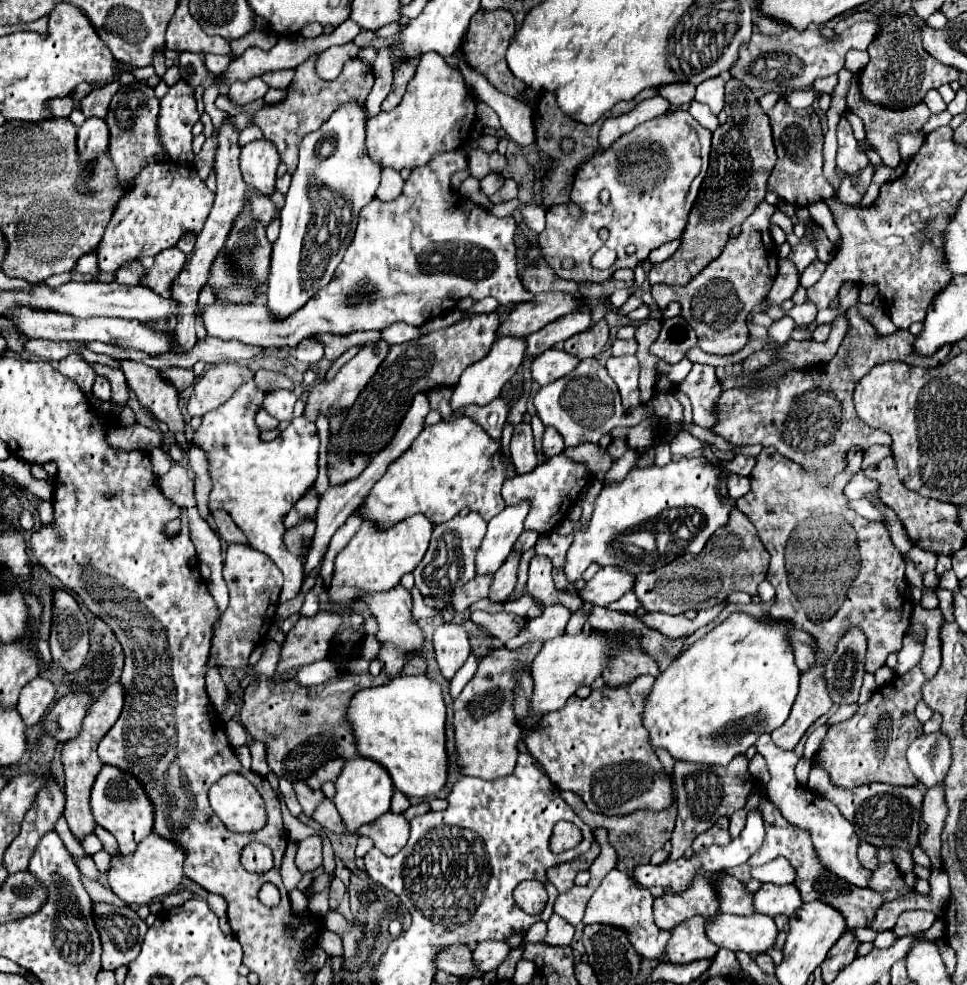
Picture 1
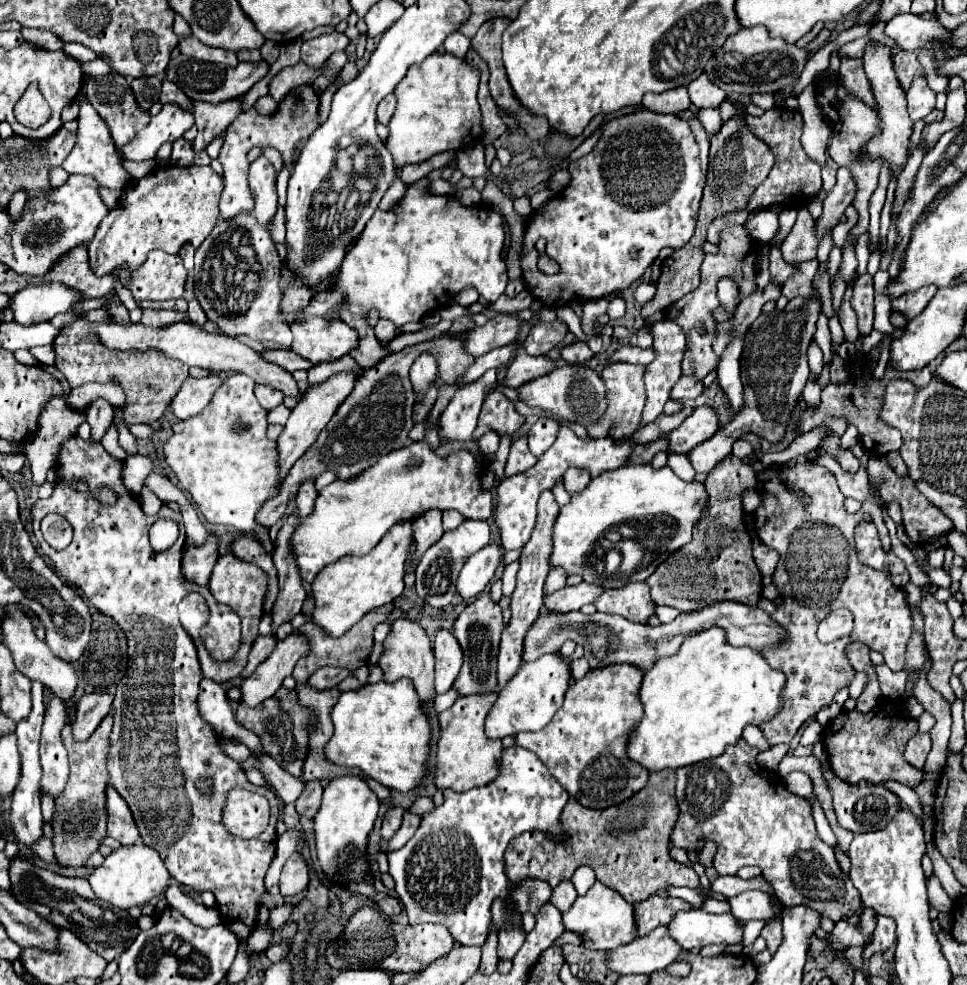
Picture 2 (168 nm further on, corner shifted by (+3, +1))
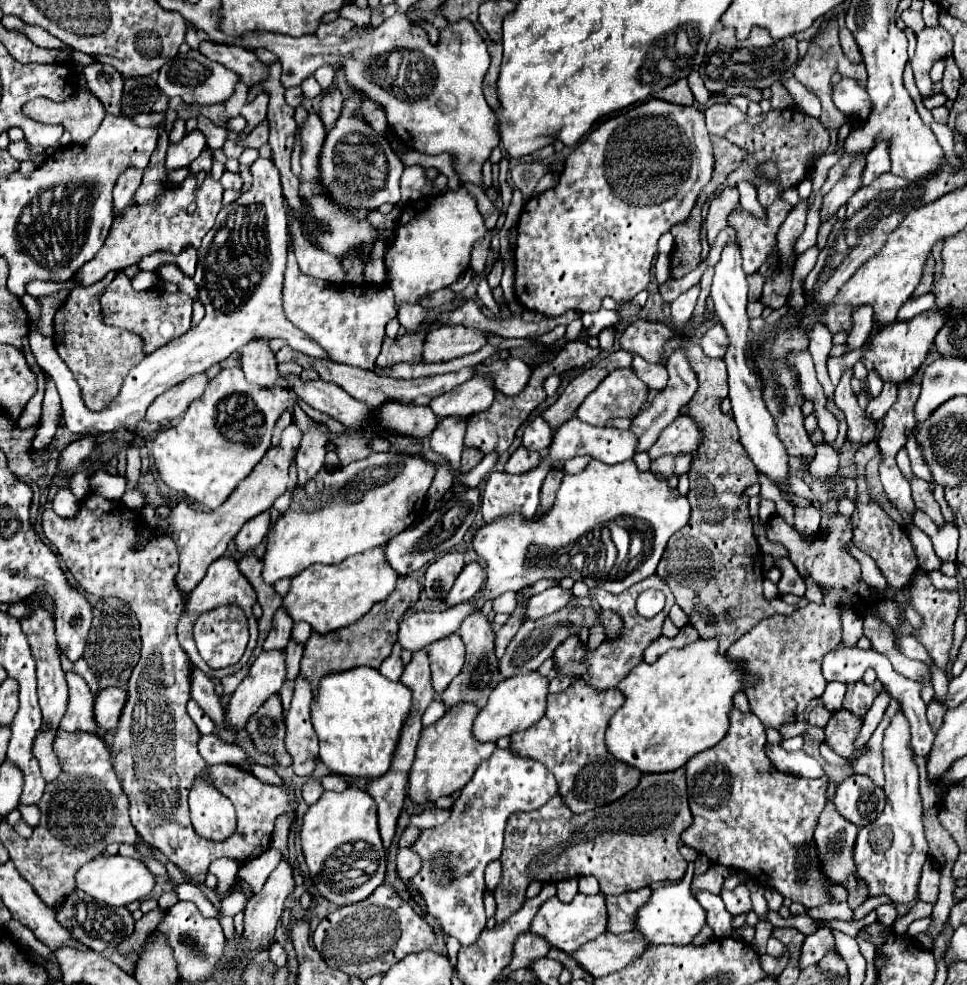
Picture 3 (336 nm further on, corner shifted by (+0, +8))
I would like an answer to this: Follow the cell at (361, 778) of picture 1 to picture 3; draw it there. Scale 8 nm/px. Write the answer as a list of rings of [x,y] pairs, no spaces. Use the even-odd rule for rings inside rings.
[[[347,787],[341,793],[323,791],[321,799],[315,805],[311,805],[303,817],[301,847],[303,847],[305,861],[309,865],[309,873],[313,877],[315,887],[327,901],[335,903],[337,907],[351,905],[369,897],[385,879],[385,847],[379,835],[377,805],[365,789]]]

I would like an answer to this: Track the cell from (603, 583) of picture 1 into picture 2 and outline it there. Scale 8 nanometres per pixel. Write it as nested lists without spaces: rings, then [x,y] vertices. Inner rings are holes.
[[[578,584],[578,586],[566,586],[556,590],[554,594],[544,598],[544,606],[550,612],[572,612],[572,610],[580,610],[584,604],[594,602],[604,590],[596,584]]]

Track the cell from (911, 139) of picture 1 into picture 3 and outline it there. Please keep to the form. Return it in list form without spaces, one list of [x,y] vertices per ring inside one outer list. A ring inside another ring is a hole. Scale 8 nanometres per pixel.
[[[831,19],[827,29],[813,41],[813,45],[809,47],[807,55],[803,57],[803,61],[799,61],[799,65],[795,67],[795,79],[799,83],[803,83],[803,87],[807,87],[807,91],[811,91],[813,95],[819,97],[821,105],[823,105],[823,113],[821,113],[821,123],[827,127],[827,129],[841,129],[841,125],[849,125],[849,129],[853,131],[855,127],[861,125],[861,119],[853,117],[853,115],[845,115],[841,113],[835,103],[833,103],[833,83],[831,83],[831,77],[833,73],[839,73],[841,77],[851,77],[855,81],[859,81],[861,87],[865,87],[867,83],[867,71],[865,71],[865,65],[863,63],[851,63],[843,51],[841,51],[841,45],[839,45],[839,27],[837,27],[837,21]]]

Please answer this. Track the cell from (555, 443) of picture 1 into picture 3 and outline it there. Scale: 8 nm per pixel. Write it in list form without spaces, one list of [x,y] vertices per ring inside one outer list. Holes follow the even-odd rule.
[[[539,415],[525,427],[523,445],[533,451],[545,451],[547,445],[551,445],[551,437],[553,437],[551,425]]]

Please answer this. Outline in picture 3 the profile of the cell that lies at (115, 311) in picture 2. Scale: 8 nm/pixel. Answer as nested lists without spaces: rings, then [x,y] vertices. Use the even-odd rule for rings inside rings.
[[[119,271],[107,285],[99,301],[105,323],[141,335],[145,341],[145,353],[153,353],[191,329],[191,297],[187,293],[163,293],[157,289],[133,291],[129,289],[129,277],[123,271]]]

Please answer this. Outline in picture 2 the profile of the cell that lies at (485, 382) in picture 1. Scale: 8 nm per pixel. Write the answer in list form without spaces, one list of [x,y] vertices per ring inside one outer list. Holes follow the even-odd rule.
[[[488,370],[480,380],[458,388],[440,414],[440,440],[470,440],[482,408],[484,390],[496,384],[496,370]]]

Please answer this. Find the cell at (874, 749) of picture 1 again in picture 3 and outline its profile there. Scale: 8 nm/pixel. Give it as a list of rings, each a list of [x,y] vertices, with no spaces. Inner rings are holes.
[[[841,709],[841,711],[835,711],[825,727],[825,743],[841,757],[845,759],[859,759],[867,749],[861,747],[857,749],[855,747],[855,741],[859,737],[859,731],[861,731],[861,725],[863,725],[863,719],[859,719],[857,715],[853,715],[851,711],[847,709]]]

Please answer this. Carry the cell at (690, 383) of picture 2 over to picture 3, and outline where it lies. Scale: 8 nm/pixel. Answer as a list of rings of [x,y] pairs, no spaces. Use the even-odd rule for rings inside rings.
[[[635,355],[633,367],[635,367],[635,371],[639,373],[639,377],[641,377],[651,389],[661,391],[661,389],[667,387],[667,371],[665,371],[665,367],[659,367],[659,363],[653,365],[653,363],[645,361],[643,357]]]

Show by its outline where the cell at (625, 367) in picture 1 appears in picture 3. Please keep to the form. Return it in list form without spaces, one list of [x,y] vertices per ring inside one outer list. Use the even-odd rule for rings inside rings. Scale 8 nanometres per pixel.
[[[625,367],[625,369],[615,369],[611,375],[607,375],[601,385],[581,403],[577,417],[593,427],[605,427],[607,421],[611,421],[613,417],[635,417],[643,405],[645,399],[649,395],[649,387],[639,379],[639,375],[635,373],[633,367]]]

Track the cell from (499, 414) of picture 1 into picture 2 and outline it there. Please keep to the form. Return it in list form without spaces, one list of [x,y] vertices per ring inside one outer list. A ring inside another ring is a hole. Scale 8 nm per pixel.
[[[488,432],[488,434],[484,434],[482,438],[480,438],[480,450],[482,450],[482,454],[494,454],[496,450],[498,450],[498,444],[500,444],[500,438],[498,438],[498,434],[496,432]]]

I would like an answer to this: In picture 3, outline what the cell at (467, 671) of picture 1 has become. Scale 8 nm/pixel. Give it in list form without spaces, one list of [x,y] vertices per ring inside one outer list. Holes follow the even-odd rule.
[[[435,699],[429,707],[427,707],[427,711],[425,711],[425,715],[423,715],[423,725],[427,727],[427,725],[431,725],[431,723],[435,723],[443,713],[447,711],[447,707],[445,707],[445,703],[441,701],[441,699]]]

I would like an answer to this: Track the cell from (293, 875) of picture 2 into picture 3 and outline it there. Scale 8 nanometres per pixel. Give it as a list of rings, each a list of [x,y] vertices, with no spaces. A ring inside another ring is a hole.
[[[283,859],[267,879],[263,891],[247,903],[245,933],[241,935],[239,949],[249,951],[265,947],[273,939],[279,917],[285,909],[285,899],[291,897],[293,891],[295,891],[293,867],[287,859]]]

